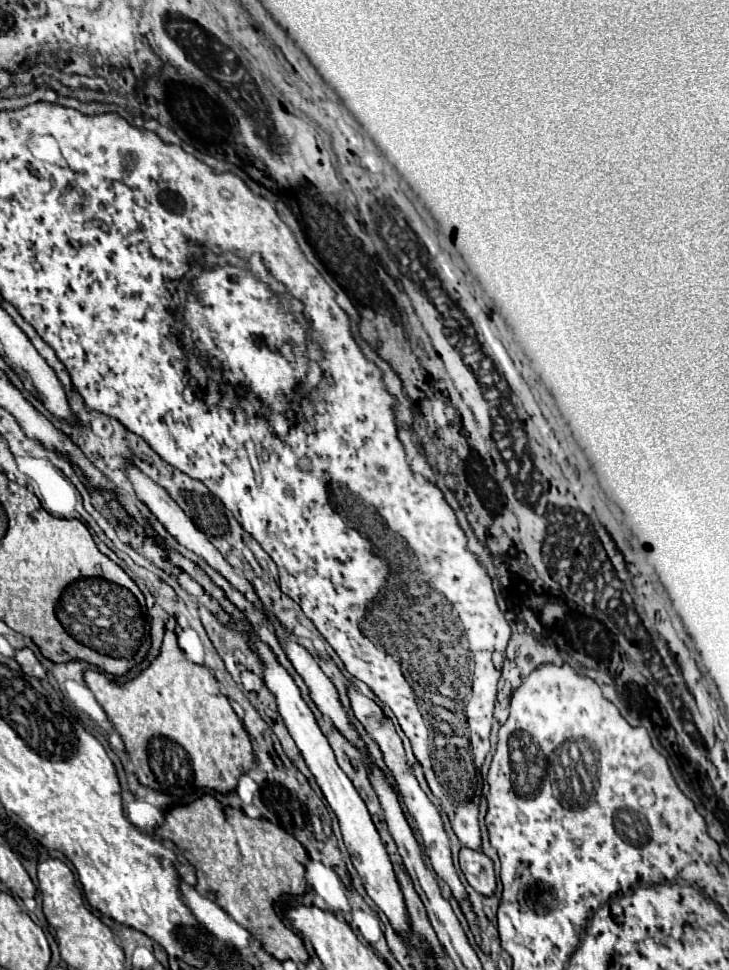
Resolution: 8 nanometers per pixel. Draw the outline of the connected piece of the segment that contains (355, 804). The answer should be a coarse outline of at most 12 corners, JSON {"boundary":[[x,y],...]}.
{"boundary":[[253,637],[293,741],[339,819],[367,895],[409,943],[411,919],[371,815],[291,675]]}

